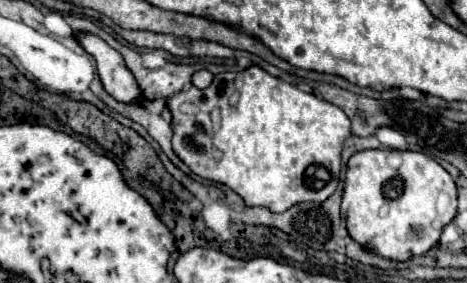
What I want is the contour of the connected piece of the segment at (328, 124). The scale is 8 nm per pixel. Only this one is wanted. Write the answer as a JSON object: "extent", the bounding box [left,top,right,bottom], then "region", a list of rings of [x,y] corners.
{"extent":[167,66,351,212],"region":[[[249,66],[241,72],[223,72],[223,74],[217,74],[211,82],[211,86],[199,90],[195,86],[191,86],[189,90],[181,90],[177,94],[173,94],[171,98],[167,98],[167,106],[173,114],[173,150],[175,154],[191,168],[191,172],[195,172],[197,176],[201,178],[207,178],[207,180],[213,180],[213,182],[221,182],[225,186],[229,186],[231,190],[235,190],[247,206],[265,206],[273,212],[285,212],[287,208],[291,208],[293,204],[297,202],[323,202],[327,200],[337,184],[339,184],[339,172],[341,172],[341,148],[343,148],[343,142],[345,138],[351,134],[351,122],[349,118],[345,116],[345,112],[341,108],[337,108],[335,104],[329,104],[327,100],[321,100],[313,94],[307,94],[307,92],[301,92],[297,90],[295,86],[267,74],[263,68],[259,66]]]}

